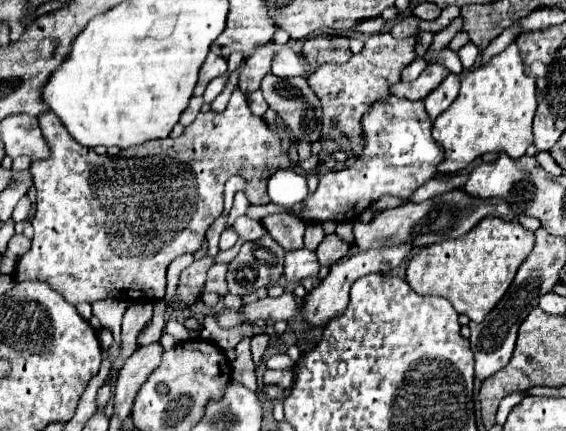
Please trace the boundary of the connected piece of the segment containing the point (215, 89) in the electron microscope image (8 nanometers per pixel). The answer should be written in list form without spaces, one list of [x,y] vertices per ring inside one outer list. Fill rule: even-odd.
[[[221,75],[221,77],[217,77],[217,81],[209,83],[209,87],[205,89],[205,95],[203,95],[205,103],[213,103],[213,99],[223,91],[225,83],[227,83],[227,75]]]

